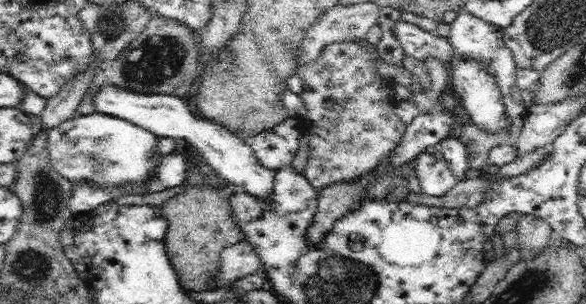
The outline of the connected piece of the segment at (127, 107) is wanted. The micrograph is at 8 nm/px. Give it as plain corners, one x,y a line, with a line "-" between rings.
105,85
95,93
93,101
99,113
129,121
158,137
183,138
196,148
199,158
213,168
217,177
239,190
265,201
271,196
275,172
264,168
259,162
251,143
242,140
239,134
229,131
225,125
219,124
219,121
207,120
193,114
181,97
169,94
139,94
126,91
123,87

